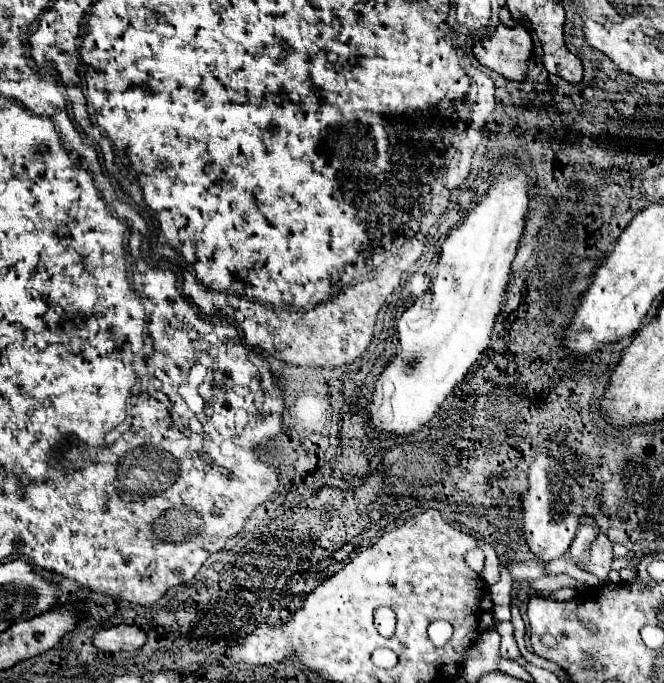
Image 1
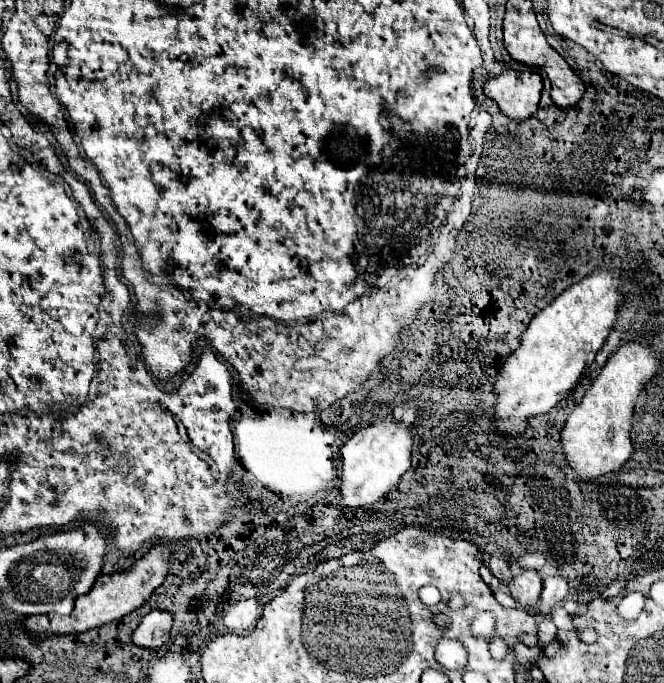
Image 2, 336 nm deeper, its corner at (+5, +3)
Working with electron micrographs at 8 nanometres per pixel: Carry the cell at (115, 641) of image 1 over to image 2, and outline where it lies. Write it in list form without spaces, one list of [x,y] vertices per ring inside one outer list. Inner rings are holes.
[[[152,610],[144,616],[144,622],[140,622],[132,638],[138,646],[142,644],[144,648],[158,648],[168,640],[170,628],[172,628],[172,614],[164,610]]]

